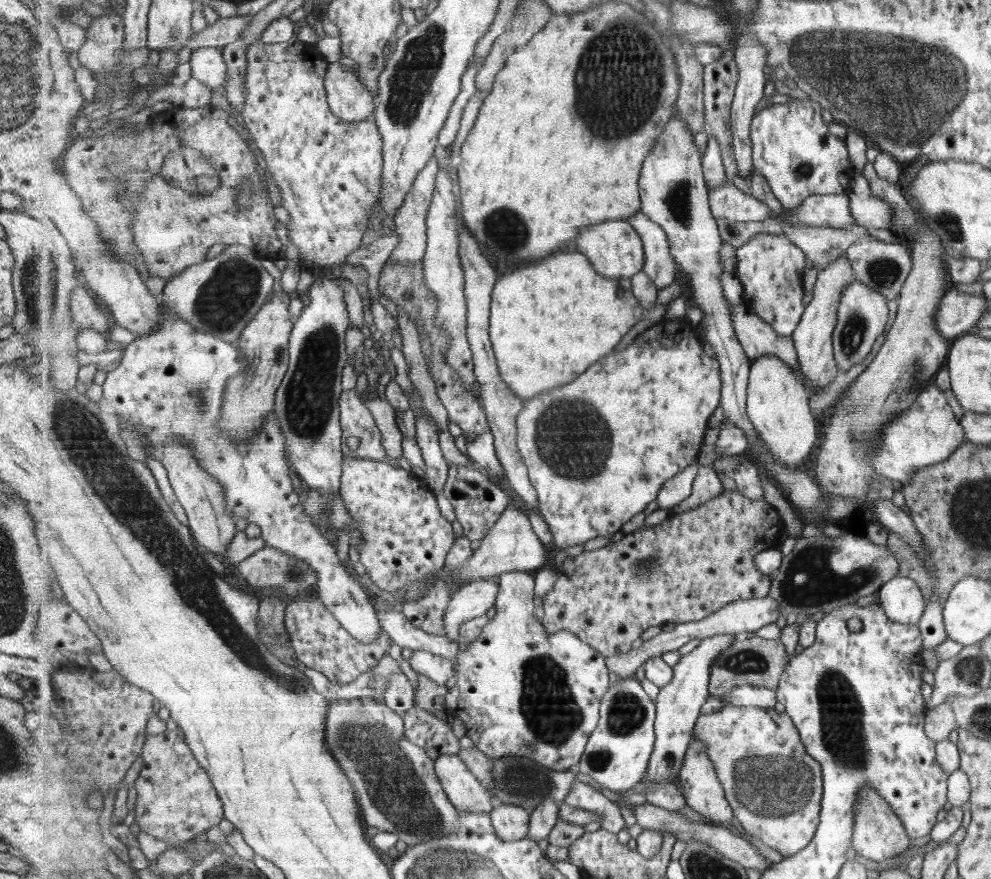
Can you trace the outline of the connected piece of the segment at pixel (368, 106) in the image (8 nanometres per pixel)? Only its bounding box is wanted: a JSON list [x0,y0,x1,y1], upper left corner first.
[326,62,377,122]

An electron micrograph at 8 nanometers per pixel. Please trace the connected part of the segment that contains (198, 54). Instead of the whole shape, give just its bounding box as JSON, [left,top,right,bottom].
[189,47,228,92]

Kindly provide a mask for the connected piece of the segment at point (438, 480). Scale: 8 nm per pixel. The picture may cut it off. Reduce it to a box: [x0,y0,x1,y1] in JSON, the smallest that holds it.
[415,416,451,494]

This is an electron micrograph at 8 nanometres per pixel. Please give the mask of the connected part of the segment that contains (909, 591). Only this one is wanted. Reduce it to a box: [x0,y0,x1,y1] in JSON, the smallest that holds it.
[879,576,926,627]

